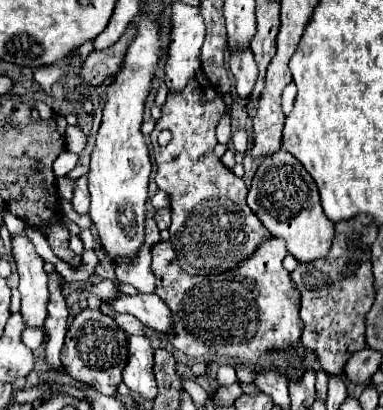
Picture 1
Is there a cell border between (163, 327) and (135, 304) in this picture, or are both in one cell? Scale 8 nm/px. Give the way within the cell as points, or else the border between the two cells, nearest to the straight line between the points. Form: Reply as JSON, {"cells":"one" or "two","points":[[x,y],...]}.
{"cells":"one","points":[[148,317]]}

